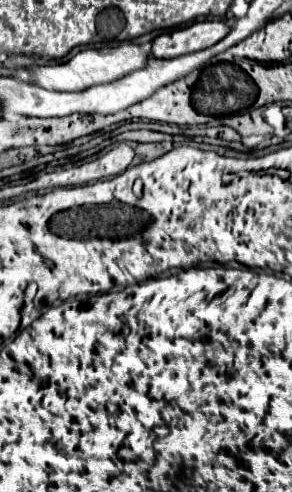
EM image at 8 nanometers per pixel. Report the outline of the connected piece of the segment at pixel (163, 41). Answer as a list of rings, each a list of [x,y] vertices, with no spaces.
[[[204,21],[194,23],[184,29],[176,29],[172,33],[162,33],[152,41],[152,57],[154,59],[174,59],[186,53],[200,51],[204,47],[212,47],[220,39],[226,37],[230,27],[222,21]]]

